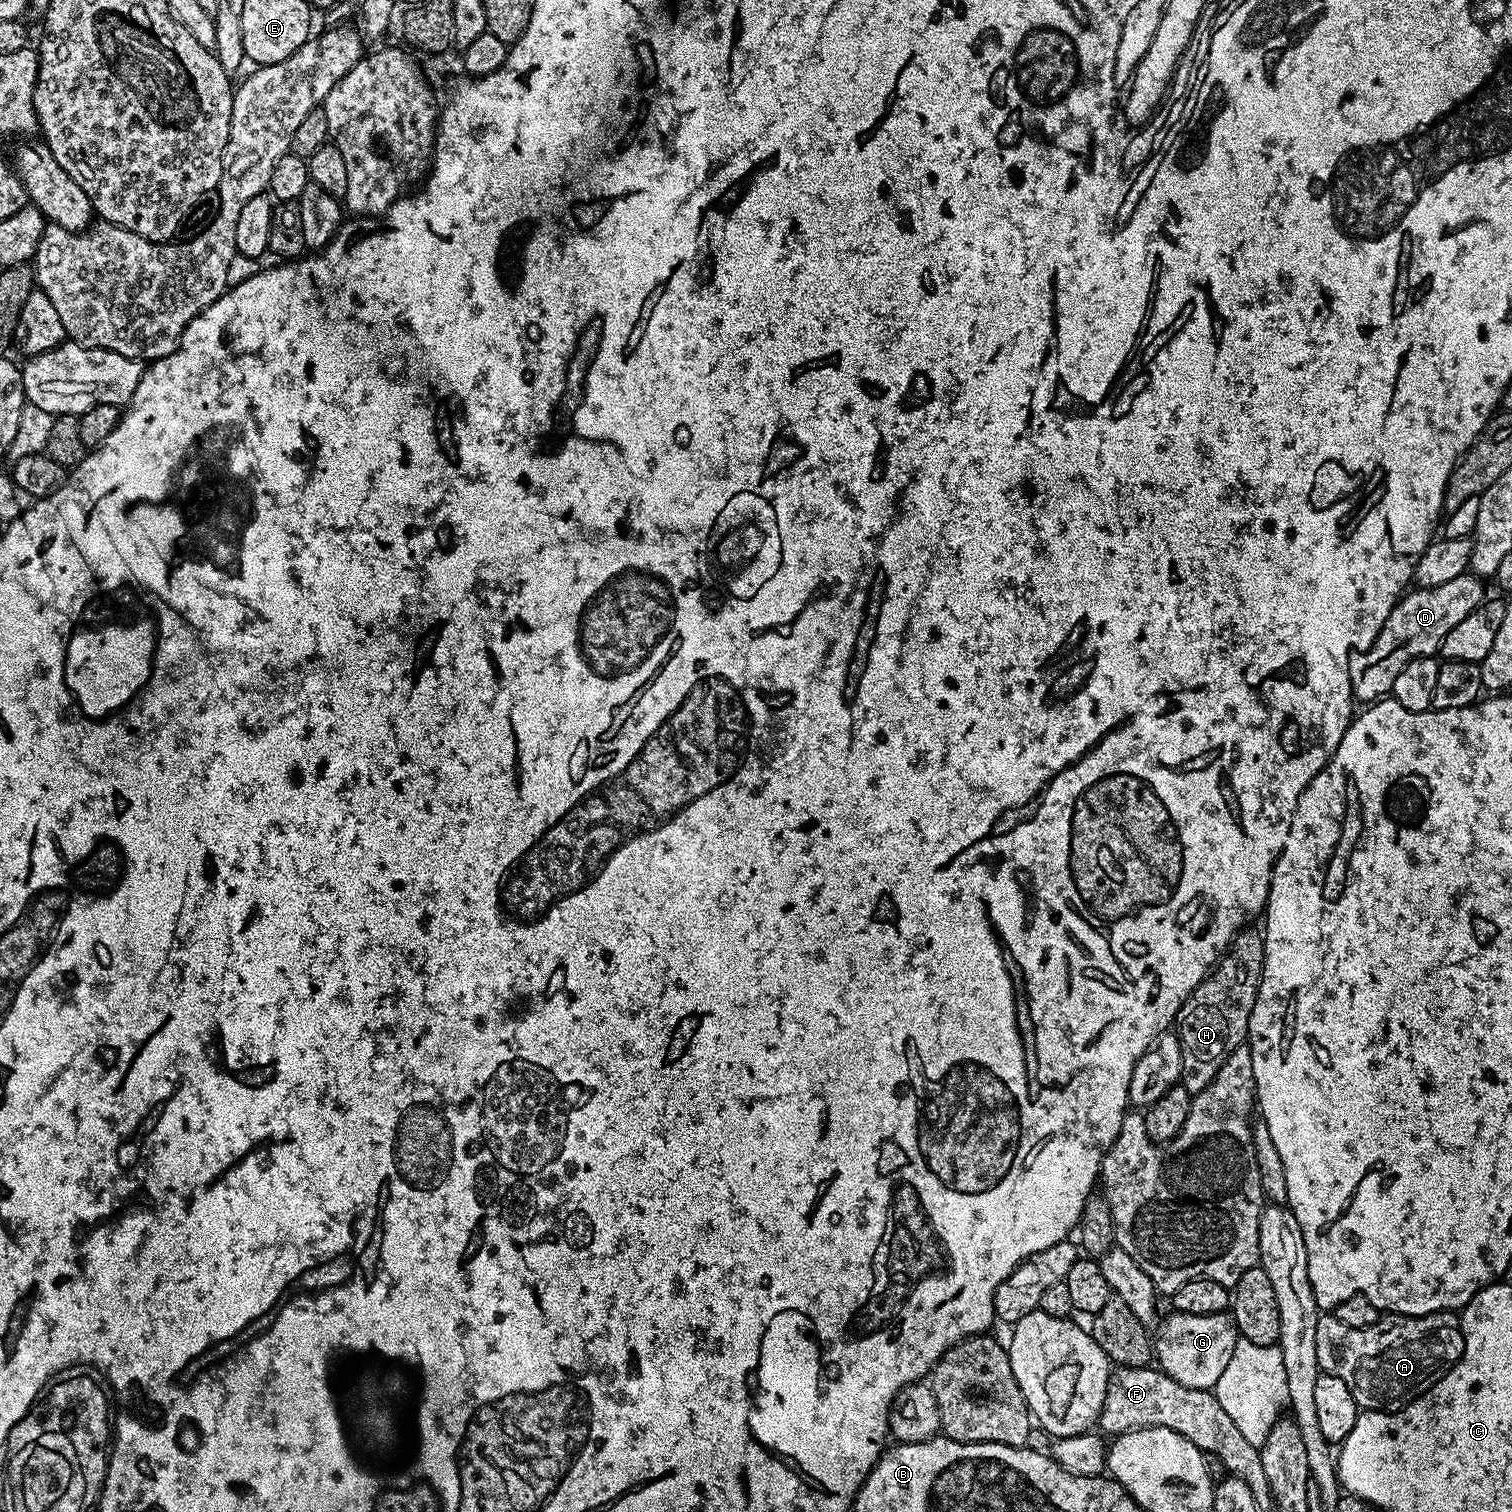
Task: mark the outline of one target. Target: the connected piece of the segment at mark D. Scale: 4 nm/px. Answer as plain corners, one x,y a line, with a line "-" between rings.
1465,574
1458,578
1450,578
1450,582
1442,582
1442,586
1417,587
1416,592
1405,591
1394,606
1390,618
1386,618
1386,626
1382,626
1378,638
1374,638
1374,642
1365,652
1353,655
1350,662
1353,697
1357,701
1364,700
1363,702
1375,702
1387,697
1394,686
1394,678
1398,678
1398,670
1402,670
1402,666
1406,666
1406,662
1423,656
1436,656
1446,634
1450,634
1450,630
1454,630
1454,626
1458,626
1458,622
1462,622
1462,618
1466,618
1466,614
1470,614
1476,607
1484,603
1486,599
1484,584
1485,581
1481,577
1475,574

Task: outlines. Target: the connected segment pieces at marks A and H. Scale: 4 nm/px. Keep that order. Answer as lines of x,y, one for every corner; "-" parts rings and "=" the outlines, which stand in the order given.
1455,1311
1435,1312
1425,1316
1381,1315
1380,1321
1365,1328
1346,1326
1334,1314
1322,1314
1318,1318
1318,1362
1321,1372
1334,1374
1350,1386
1357,1409
1370,1412
1398,1412
1418,1399
1430,1386
1439,1382
1460,1360
1464,1353
1464,1335
1460,1329
1460,1317
=
1252,926
1245,927
1232,939
1228,951
1216,961
1216,967
1184,1001
1178,1017
1178,1035
1182,1050
1180,1084
1186,1091
1195,1094
1206,1090
1206,1086
1214,1082
1214,1074
1218,1074
1228,1054
1245,1043
1263,972
1263,935
1257,929
1255,932

